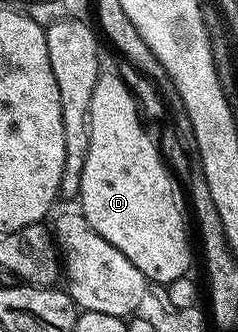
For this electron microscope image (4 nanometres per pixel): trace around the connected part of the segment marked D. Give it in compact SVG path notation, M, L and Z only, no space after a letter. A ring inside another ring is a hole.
M103 72L92 91L90 142L84 159L80 212L101 236L112 243L146 277L164 287L190 270L186 221L174 194L174 181L152 138L138 118L130 89L114 73Z

